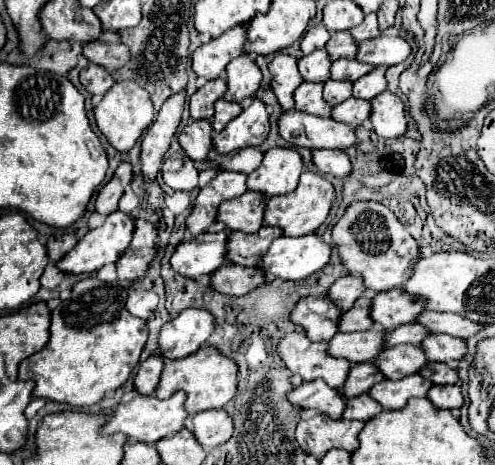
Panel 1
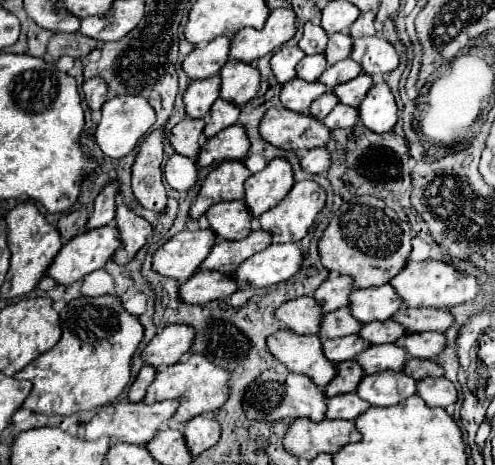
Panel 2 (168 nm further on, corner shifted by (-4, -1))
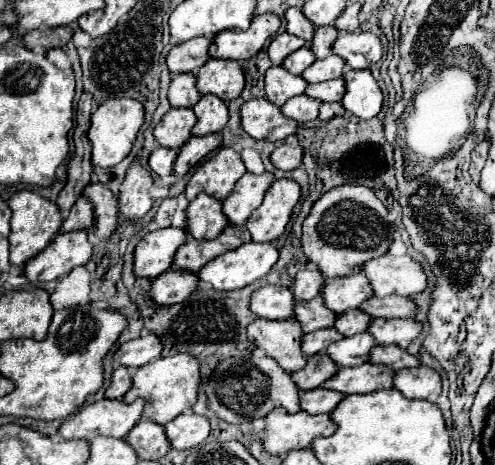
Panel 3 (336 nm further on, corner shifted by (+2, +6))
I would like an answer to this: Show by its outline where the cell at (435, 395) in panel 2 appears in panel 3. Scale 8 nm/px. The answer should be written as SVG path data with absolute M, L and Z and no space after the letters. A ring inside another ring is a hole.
M428 366L406 368L394 374L394 388L406 398L434 402L440 394L440 374Z

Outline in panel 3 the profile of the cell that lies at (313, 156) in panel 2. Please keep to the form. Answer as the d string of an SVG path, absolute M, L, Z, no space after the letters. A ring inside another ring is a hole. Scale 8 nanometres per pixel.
M282 144L272 150L270 162L274 164L274 168L290 172L302 164L302 148L298 144Z

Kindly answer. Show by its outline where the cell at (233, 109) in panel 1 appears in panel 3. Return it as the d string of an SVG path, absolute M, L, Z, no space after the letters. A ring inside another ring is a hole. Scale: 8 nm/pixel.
M206 94L202 96L202 100L196 102L196 106L192 106L194 114L196 114L196 126L192 128L194 136L206 136L206 134L214 134L214 132L222 132L222 128L228 122L228 106L224 100Z

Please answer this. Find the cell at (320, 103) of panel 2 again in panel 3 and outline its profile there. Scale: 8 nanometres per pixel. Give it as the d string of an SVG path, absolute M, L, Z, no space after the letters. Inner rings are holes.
M300 94L300 96L294 96L292 100L288 100L280 110L284 116L304 124L304 122L312 122L318 118L318 106L320 106L318 100L312 100L308 96Z

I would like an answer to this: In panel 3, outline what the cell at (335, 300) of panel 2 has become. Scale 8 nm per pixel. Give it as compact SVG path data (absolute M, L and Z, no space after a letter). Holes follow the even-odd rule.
M308 266L308 268L302 268L300 272L296 272L296 276L292 278L292 294L296 300L312 300L316 298L316 294L320 294L320 286L324 284L324 278L322 274Z

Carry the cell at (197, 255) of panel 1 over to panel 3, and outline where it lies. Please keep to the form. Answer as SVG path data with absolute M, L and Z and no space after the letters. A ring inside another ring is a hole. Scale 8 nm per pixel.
M164 228L148 232L134 248L134 274L154 278L172 266L174 252L186 242L184 228Z

